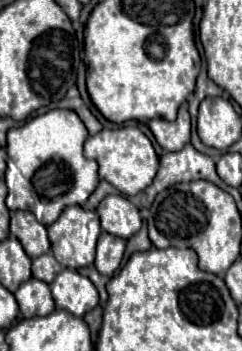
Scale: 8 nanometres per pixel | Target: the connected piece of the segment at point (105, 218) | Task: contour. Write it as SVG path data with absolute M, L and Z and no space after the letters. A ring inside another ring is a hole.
M122 195L104 197L102 203L98 205L96 213L98 213L102 229L106 233L112 233L112 235L118 235L124 239L132 237L142 227L138 207Z

